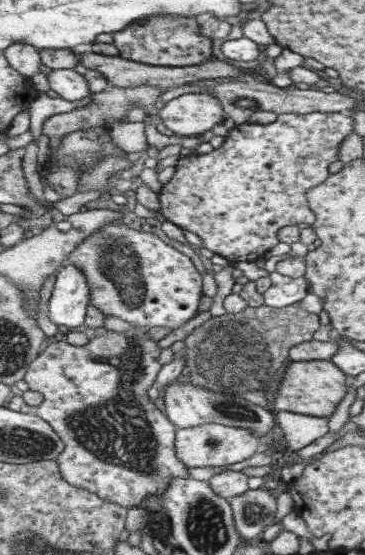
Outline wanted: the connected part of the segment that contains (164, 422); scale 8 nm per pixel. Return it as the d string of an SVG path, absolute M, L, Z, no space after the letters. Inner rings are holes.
M131 325L126 333L104 330L100 337L90 339L82 347L73 346L66 340L50 343L30 363L24 380L29 389L43 395L40 405L33 412L48 422L64 442L64 451L56 457L62 476L74 486L90 490L110 503L130 508L146 508L150 522L156 524L152 537L168 538L170 523L164 507L164 490L172 478L190 477L185 464L175 452L176 428L154 403L150 402L147 390L153 386L162 365L158 357L162 349L158 341L144 334L148 329ZM150 495L157 495L161 502L158 511L150 511L147 501Z

